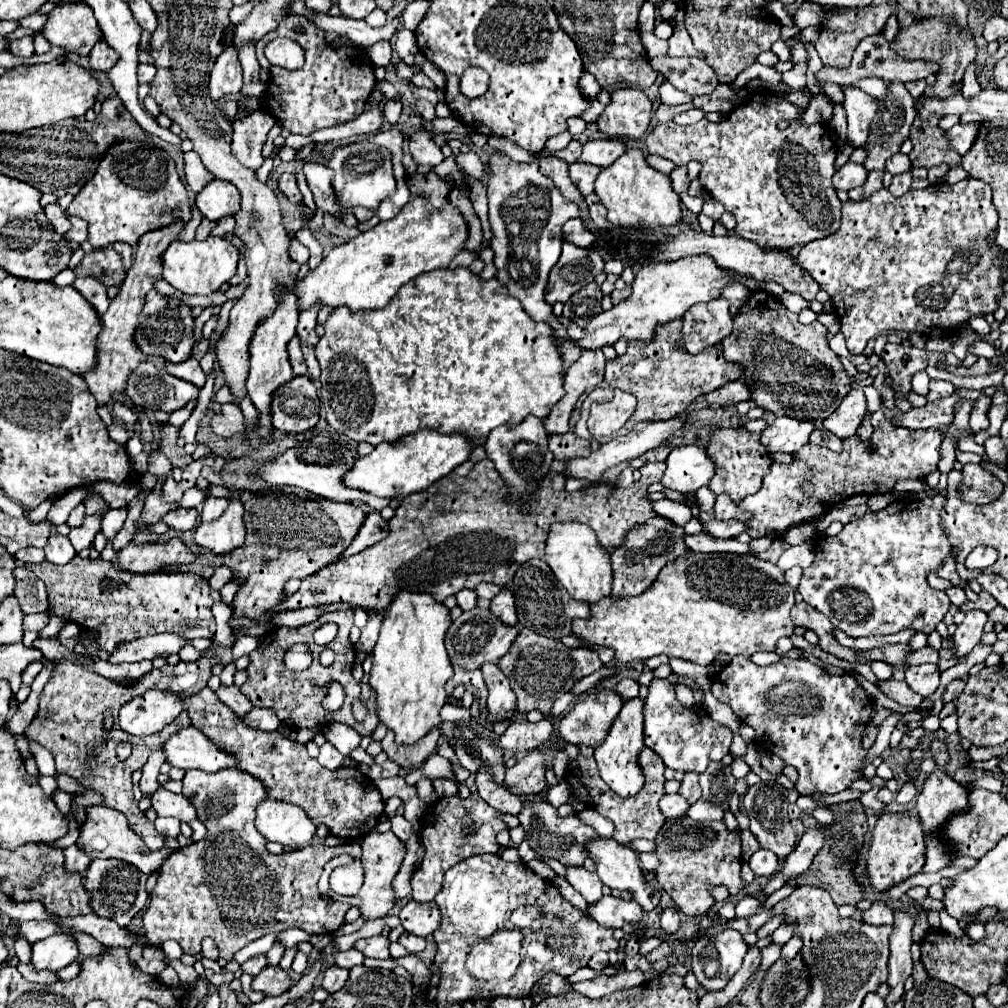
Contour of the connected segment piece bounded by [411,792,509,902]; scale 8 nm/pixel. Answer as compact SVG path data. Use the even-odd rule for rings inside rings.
M459 794L443 796L435 804L427 808L427 812L421 818L419 828L419 840L425 848L425 858L421 866L415 870L411 878L413 886L413 900L419 902L431 902L441 888L443 874L453 868L453 864L459 864L461 860L475 856L475 854L497 854L499 842L497 834L501 830L507 830L509 826L503 822L505 812L491 808L479 794L469 794L467 798L461 798Z

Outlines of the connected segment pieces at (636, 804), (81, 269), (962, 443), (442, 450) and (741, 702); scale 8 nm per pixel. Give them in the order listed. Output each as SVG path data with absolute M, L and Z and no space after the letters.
M645 748L639 752L639 764L645 776L645 786L641 788L641 792L637 792L635 796L629 798L621 798L617 794L613 794L613 790L609 786L605 786L605 782L601 780L599 772L597 772L597 764L593 758L585 758L583 754L579 754L567 768L567 776L565 782L569 782L571 786L571 796L577 798L579 802L585 804L585 808L593 808L595 812L599 812L601 816L609 818L615 824L615 840L619 844L629 844L633 838L647 838L647 840L655 840L659 828L665 824L665 816L659 812L659 800L665 794L665 764L661 760L661 756L657 756L651 748Z
M103 248L91 254L85 254L83 262L75 268L75 274L97 276L105 286L119 286L127 276L123 268L123 260L113 248Z
M964 438L963 440L960 440L957 447L963 452L973 452L979 454L983 461L993 464L985 454L984 447L982 445L977 445L973 438Z
M433 428L413 432L413 436L405 436L405 440L397 440L397 444L379 444L375 450L363 458L359 458L353 470L345 476L345 484L351 488L359 488L371 492L375 496L401 498L429 488L435 480L453 472L459 464L469 460L475 442L469 436L453 434L445 436L433 432Z
M735 656L727 666L713 674L713 696L731 706L743 724L755 728L755 744L761 750L773 752L775 756L783 758L785 764L797 768L799 780L795 790L801 796L809 796L813 792L835 794L845 790L853 780L861 778L855 770L861 766L867 754L861 744L861 736L871 720L873 702L853 676L835 676L809 660L791 660L787 656L769 666L757 666L745 656Z

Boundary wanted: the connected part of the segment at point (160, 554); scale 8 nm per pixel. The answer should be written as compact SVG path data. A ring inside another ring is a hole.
M171 538L157 544L129 542L119 552L119 566L129 572L155 572L169 564L193 564L197 556L185 546L181 538Z

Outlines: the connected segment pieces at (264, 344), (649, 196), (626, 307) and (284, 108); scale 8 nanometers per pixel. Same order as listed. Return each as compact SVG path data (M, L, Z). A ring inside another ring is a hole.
M277 286L275 288L275 296L277 296L277 308L273 312L273 316L267 316L265 320L261 320L261 324L257 324L257 332L253 332L253 340L249 344L249 376L247 376L247 394L251 398L251 402L255 404L255 408L261 412L261 420L259 420L259 434L261 436L269 436L269 428L271 428L271 420L269 420L269 404L271 404L271 394L285 382L289 382L293 378L291 372L291 364L287 358L287 342L295 336L295 328L297 328L297 296L293 296L293 292L289 292L289 286Z
M629 148L609 168L601 168L595 182L595 192L605 204L607 220L613 226L655 228L671 226L681 218L681 200L673 192L669 176L649 166L645 154L639 148Z
M689 256L677 262L653 262L643 266L633 282L633 292L627 300L615 304L611 310L601 312L587 326L585 338L579 340L581 348L603 348L605 344L615 344L621 336L625 340L651 340L655 336L655 326L669 320L681 318L695 302L717 300L729 284L743 284L753 280L751 276L741 276L739 272L729 272L727 268L717 268L709 256Z
M285 16L275 32L275 36L287 36L303 46L305 66L293 74L285 68L277 68L275 74L271 74L273 78L267 92L261 96L261 110L279 118L289 132L301 136L355 120L365 110L365 102L375 86L375 76L373 64L363 48L335 48L325 44L323 30L303 16ZM273 84L277 88L273 88Z

